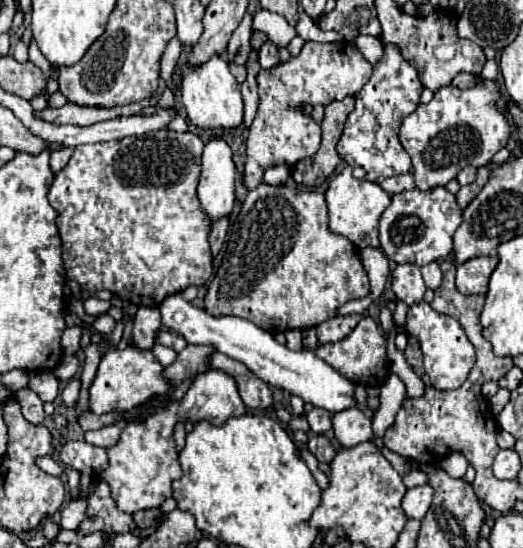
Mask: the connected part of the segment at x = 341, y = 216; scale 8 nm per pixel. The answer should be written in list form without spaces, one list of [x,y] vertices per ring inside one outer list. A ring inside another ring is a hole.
[[[345,166],[331,182],[325,192],[327,208],[329,208],[329,228],[335,234],[347,236],[355,248],[363,250],[367,246],[379,248],[379,238],[377,238],[377,224],[379,216],[385,212],[385,208],[391,204],[391,196],[387,196],[379,184],[367,182],[367,180],[357,180],[351,176],[351,168]]]

